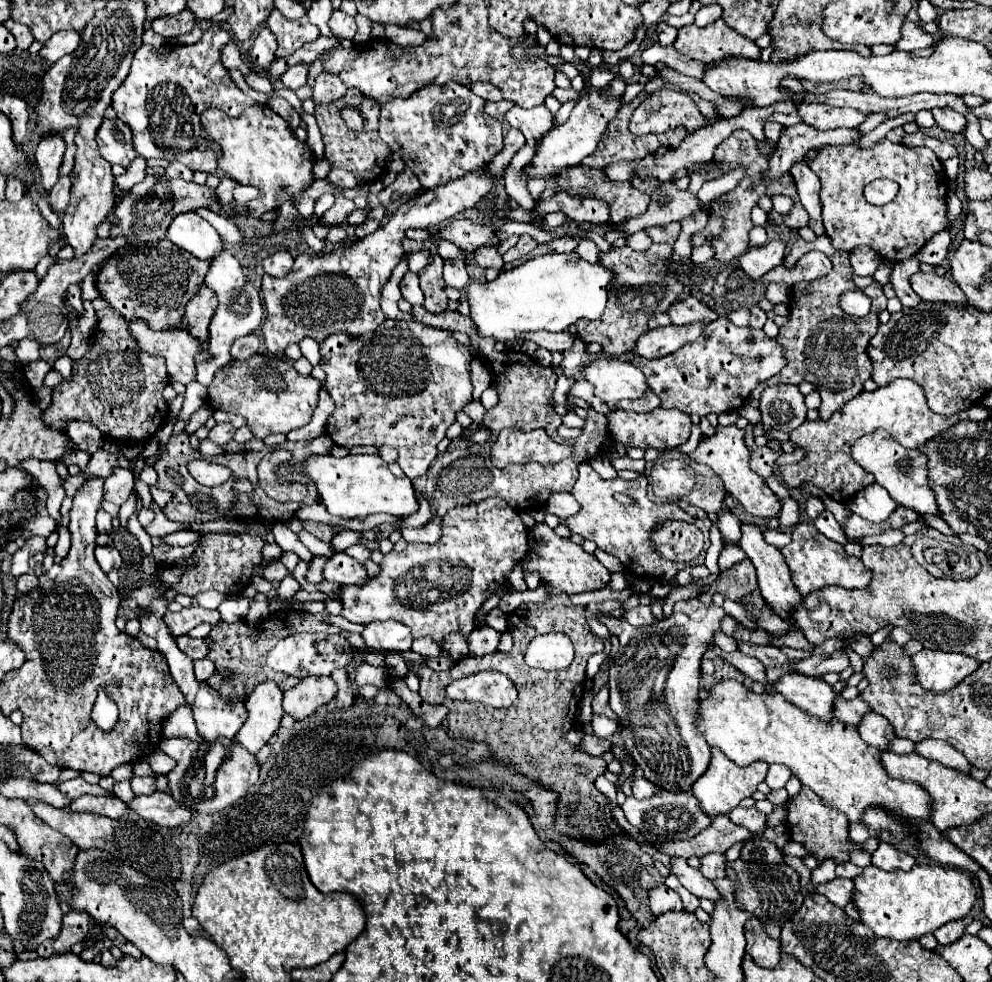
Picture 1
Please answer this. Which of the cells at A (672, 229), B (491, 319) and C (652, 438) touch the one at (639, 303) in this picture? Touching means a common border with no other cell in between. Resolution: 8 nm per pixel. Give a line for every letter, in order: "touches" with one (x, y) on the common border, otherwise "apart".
A: touches (663, 243)
B: touches (607, 293)
C: apart

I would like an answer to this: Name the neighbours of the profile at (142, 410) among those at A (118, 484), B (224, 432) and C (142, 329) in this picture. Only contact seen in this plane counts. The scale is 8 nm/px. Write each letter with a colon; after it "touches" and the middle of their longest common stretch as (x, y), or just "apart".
A: apart
B: apart
C: touches (147, 352)

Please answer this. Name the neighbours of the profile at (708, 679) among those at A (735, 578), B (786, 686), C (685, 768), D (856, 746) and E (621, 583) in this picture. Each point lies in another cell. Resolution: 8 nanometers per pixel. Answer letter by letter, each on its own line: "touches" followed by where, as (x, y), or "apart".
A: apart
B: apart
C: touches (701, 660)
D: touches (728, 679)
E: apart

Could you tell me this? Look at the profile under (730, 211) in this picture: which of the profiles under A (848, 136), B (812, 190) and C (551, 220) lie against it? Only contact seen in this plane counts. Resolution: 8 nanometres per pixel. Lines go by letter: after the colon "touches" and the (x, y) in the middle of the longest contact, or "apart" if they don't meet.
A: touches (768, 169)
B: touches (799, 198)
C: apart

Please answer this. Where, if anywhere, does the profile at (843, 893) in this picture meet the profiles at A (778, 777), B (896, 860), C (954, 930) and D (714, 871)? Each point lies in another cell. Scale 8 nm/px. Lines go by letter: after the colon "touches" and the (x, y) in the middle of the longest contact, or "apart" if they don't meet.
A: apart
B: apart
C: apart
D: apart

